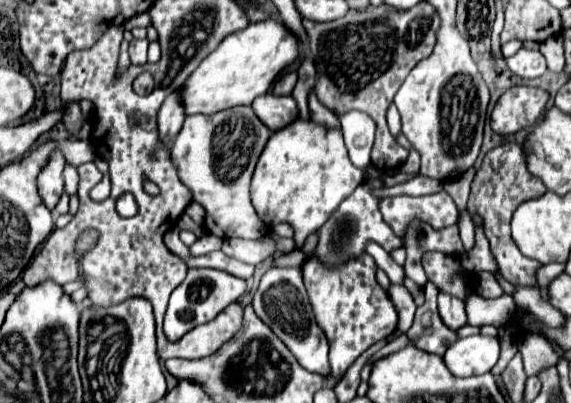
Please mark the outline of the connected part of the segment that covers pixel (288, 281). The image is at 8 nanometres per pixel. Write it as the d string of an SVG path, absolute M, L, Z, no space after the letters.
M299 267L269 269L263 275L259 289L253 297L253 309L257 317L287 345L287 349L295 355L301 367L305 367L311 373L327 373L329 343L323 329L315 321L315 313L307 297L307 289L303 285Z

